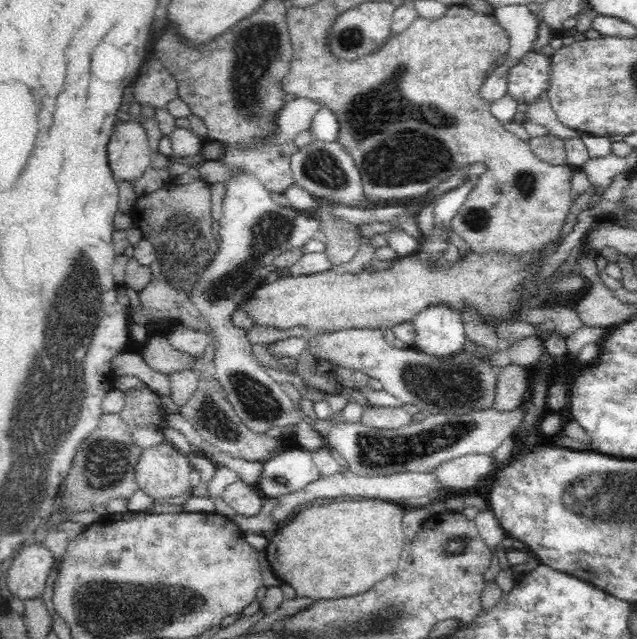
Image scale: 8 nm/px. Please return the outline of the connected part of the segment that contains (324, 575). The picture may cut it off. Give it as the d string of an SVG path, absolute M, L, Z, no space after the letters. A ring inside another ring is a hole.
M380 500L334 502L328 506L310 507L286 525L274 529L267 541L265 557L274 576L294 588L298 597L335 599L362 594L397 570L405 537L403 514L404 510Z

